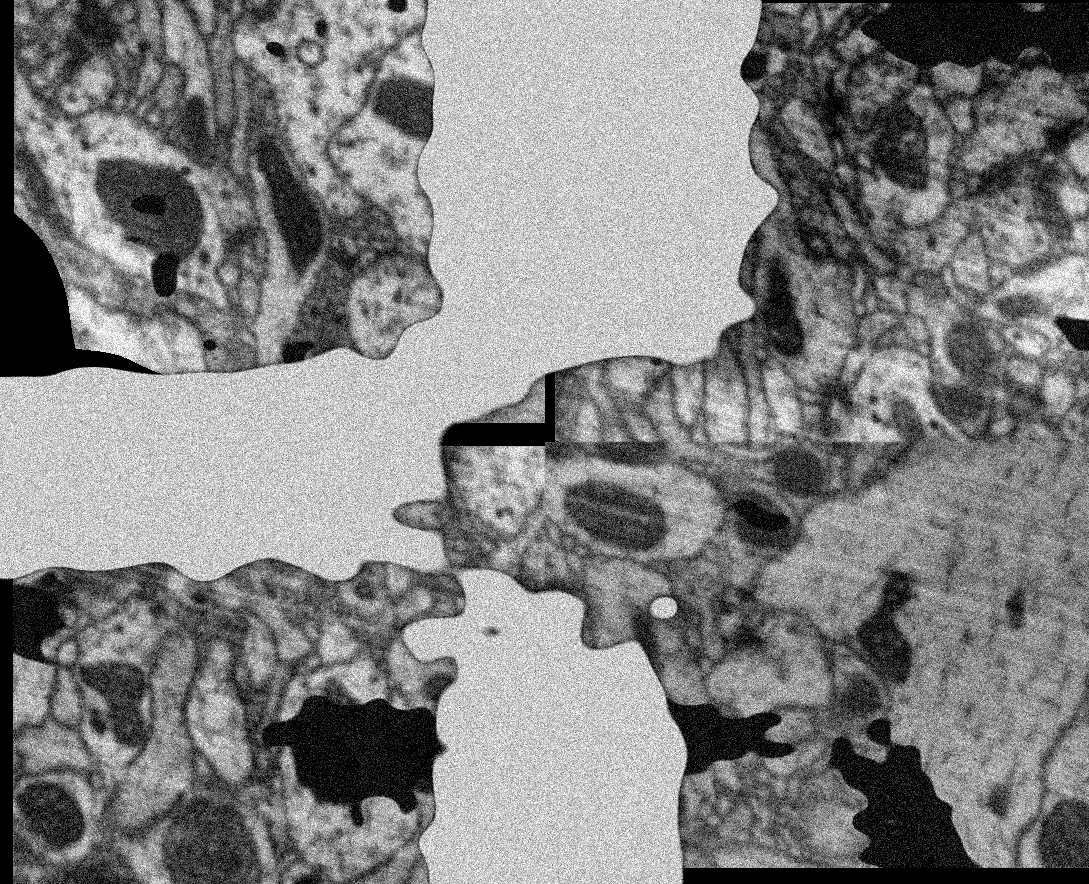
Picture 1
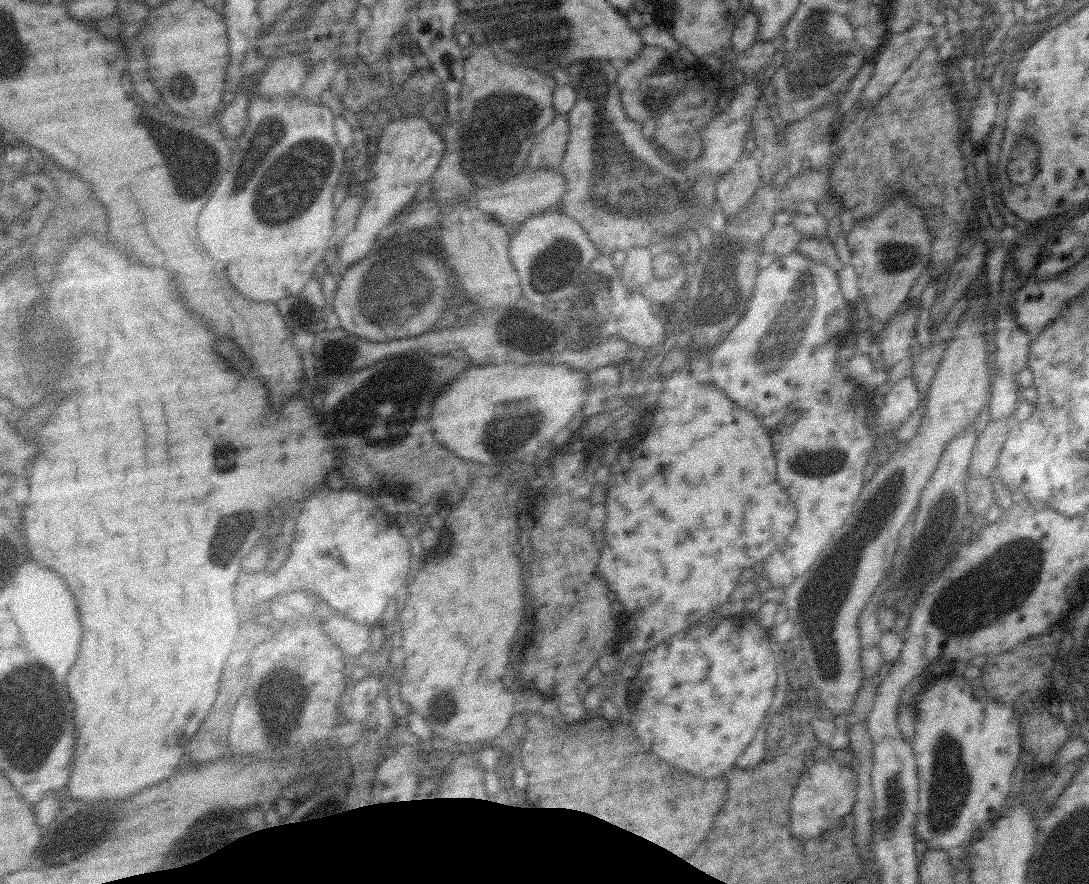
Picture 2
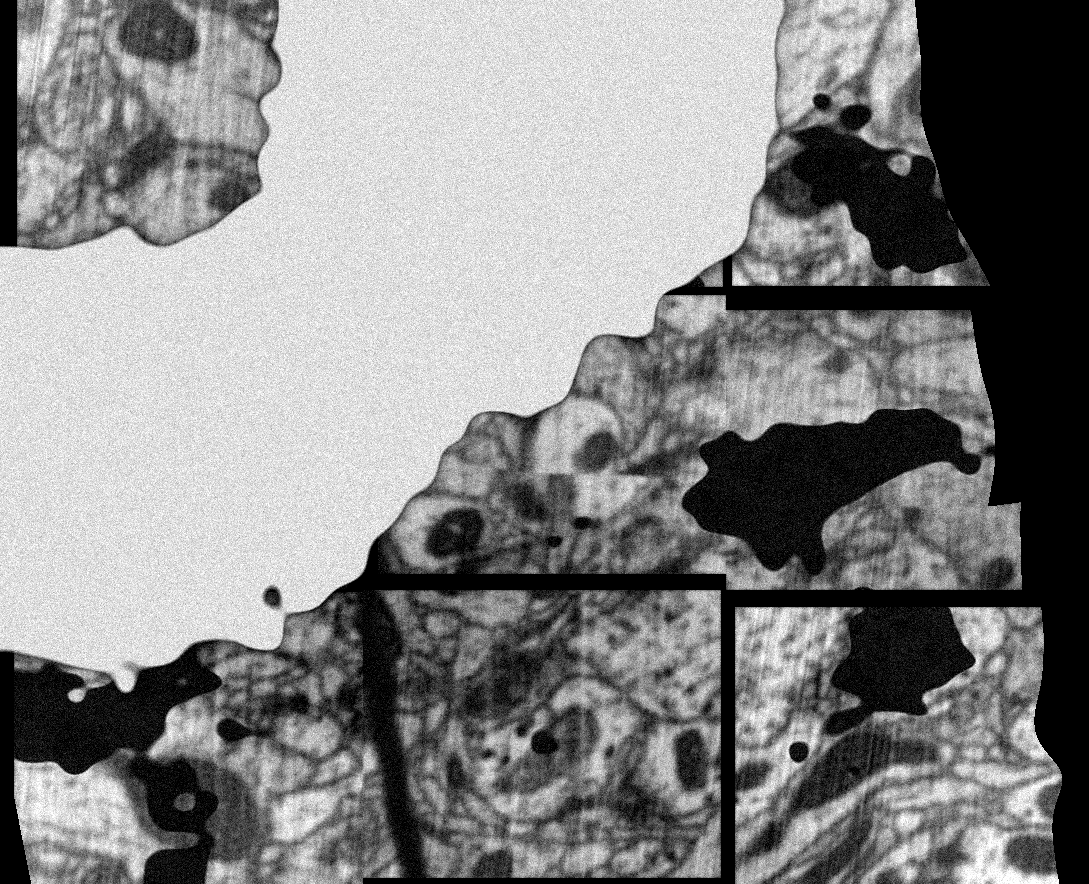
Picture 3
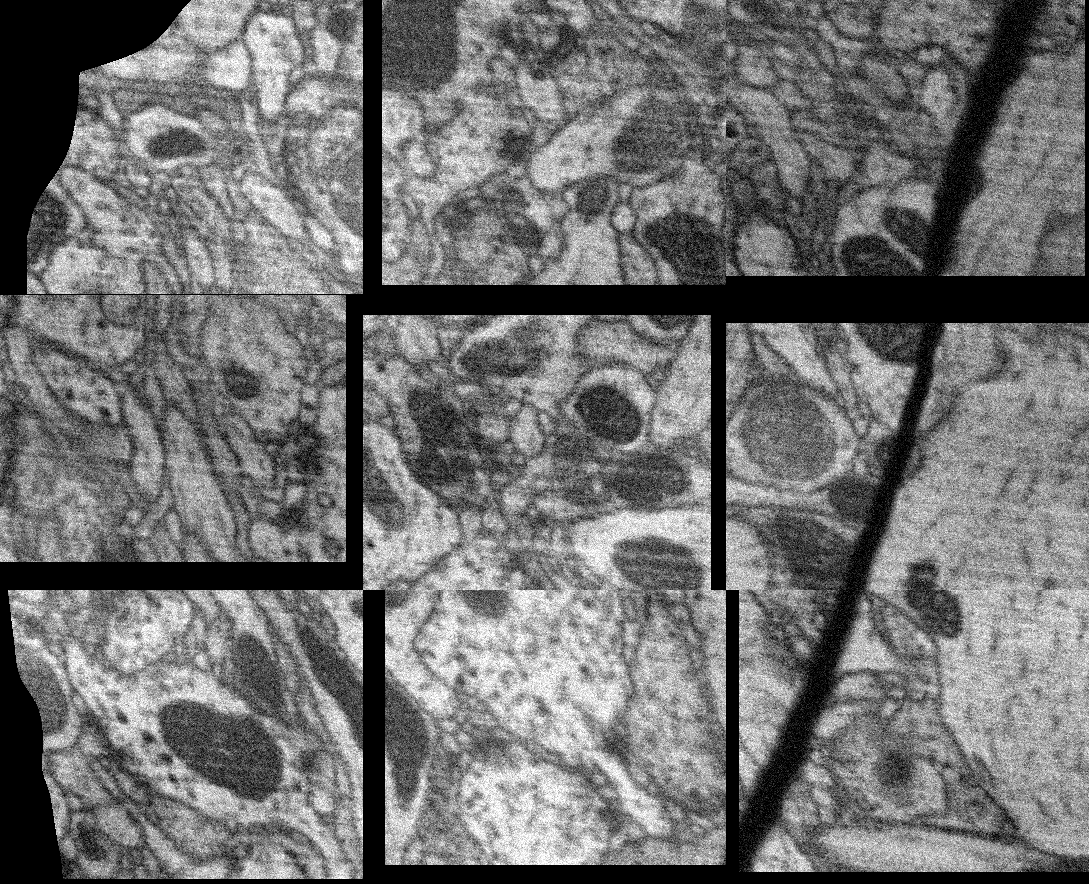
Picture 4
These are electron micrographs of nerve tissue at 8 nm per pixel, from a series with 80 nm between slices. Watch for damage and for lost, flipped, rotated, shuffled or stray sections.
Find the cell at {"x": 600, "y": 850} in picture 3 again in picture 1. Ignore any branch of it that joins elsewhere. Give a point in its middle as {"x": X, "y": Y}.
{"x": 781, "y": 393}

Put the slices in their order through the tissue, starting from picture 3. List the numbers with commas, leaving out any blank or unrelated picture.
3, 2, 4, 1

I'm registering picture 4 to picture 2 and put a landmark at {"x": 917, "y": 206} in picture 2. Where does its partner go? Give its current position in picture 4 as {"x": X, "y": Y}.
{"x": 231, "y": 336}

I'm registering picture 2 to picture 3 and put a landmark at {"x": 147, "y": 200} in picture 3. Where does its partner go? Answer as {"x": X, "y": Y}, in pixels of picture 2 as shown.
{"x": 165, "y": 8}

